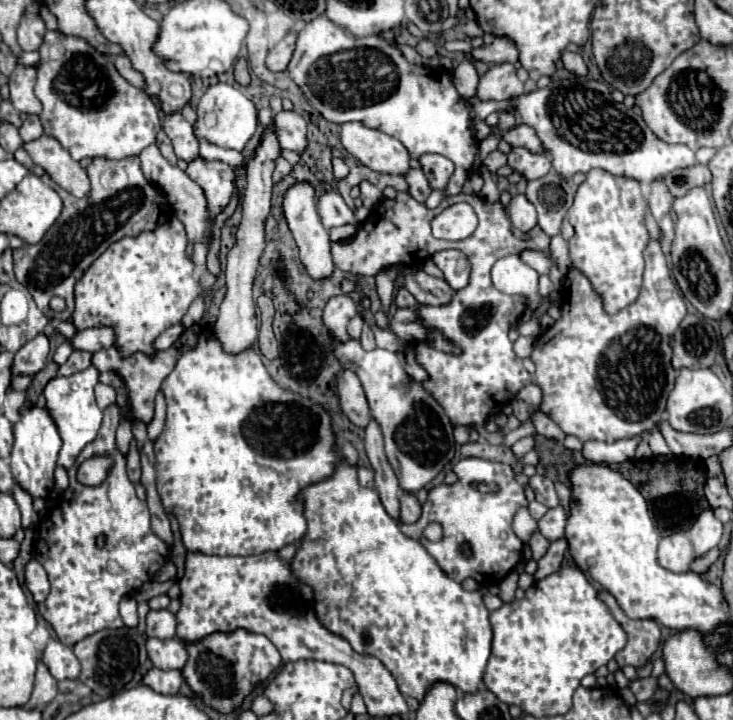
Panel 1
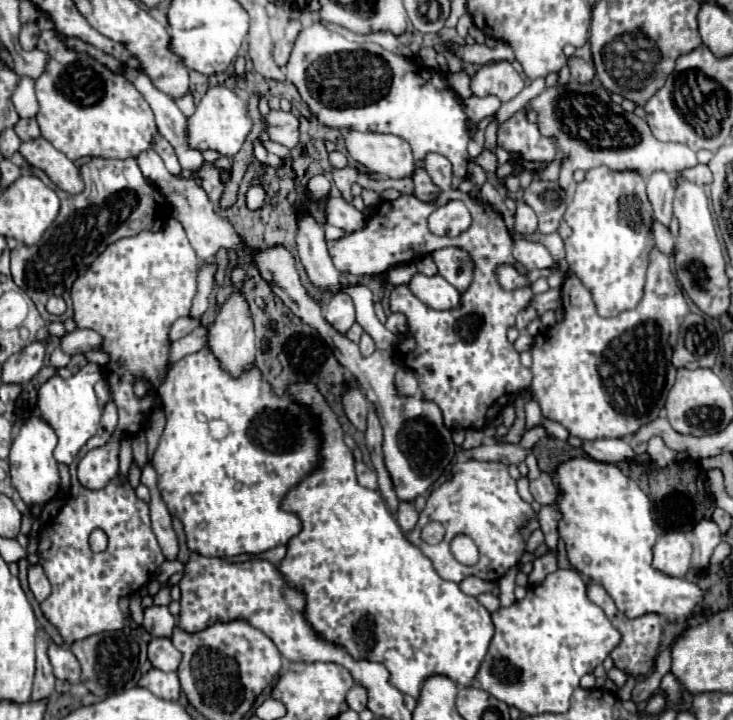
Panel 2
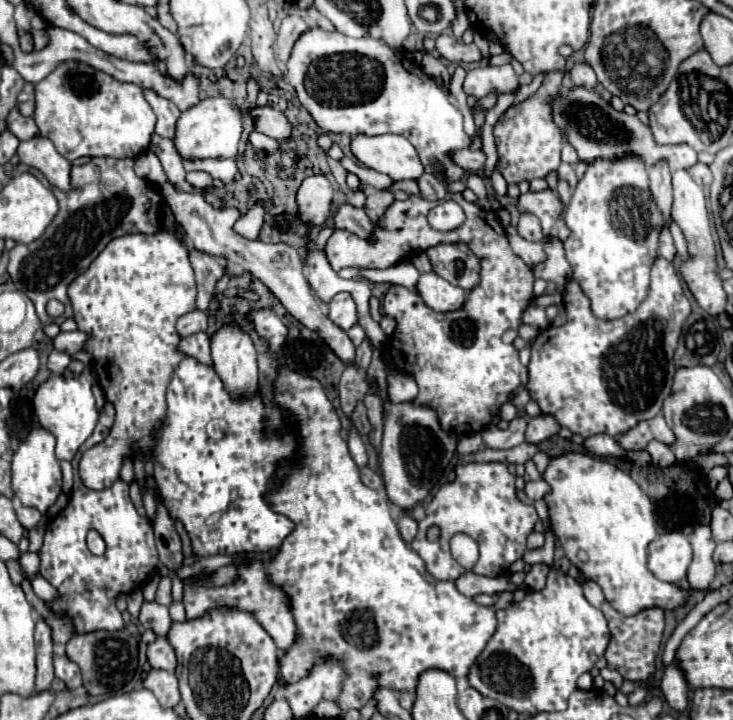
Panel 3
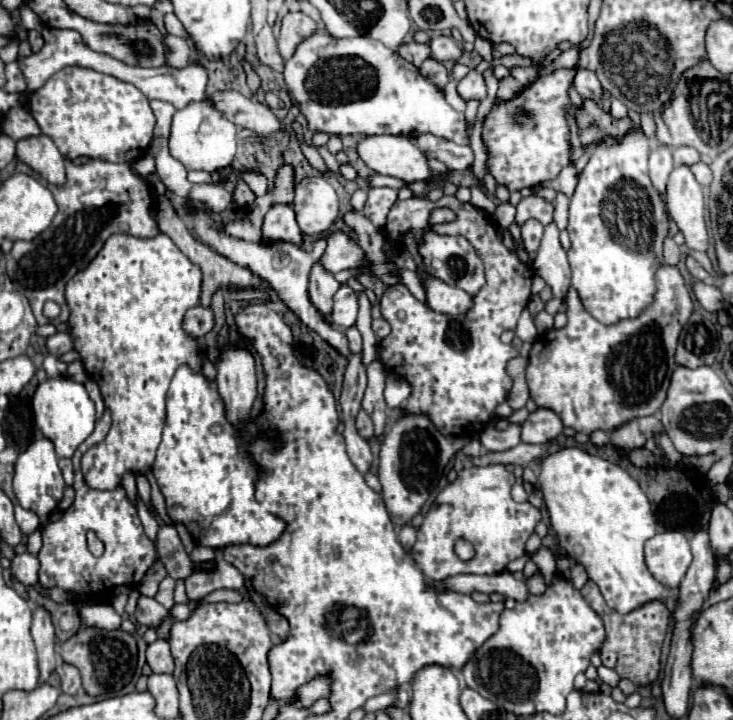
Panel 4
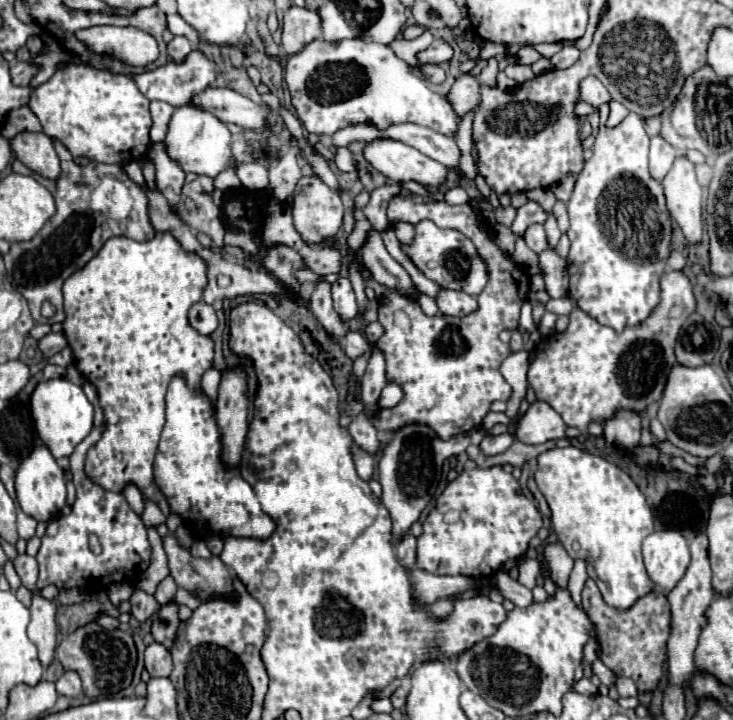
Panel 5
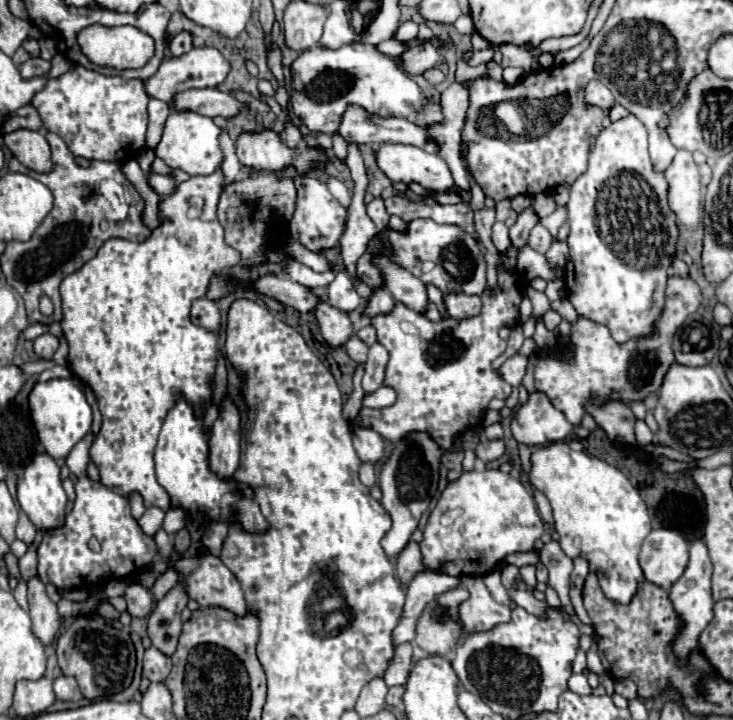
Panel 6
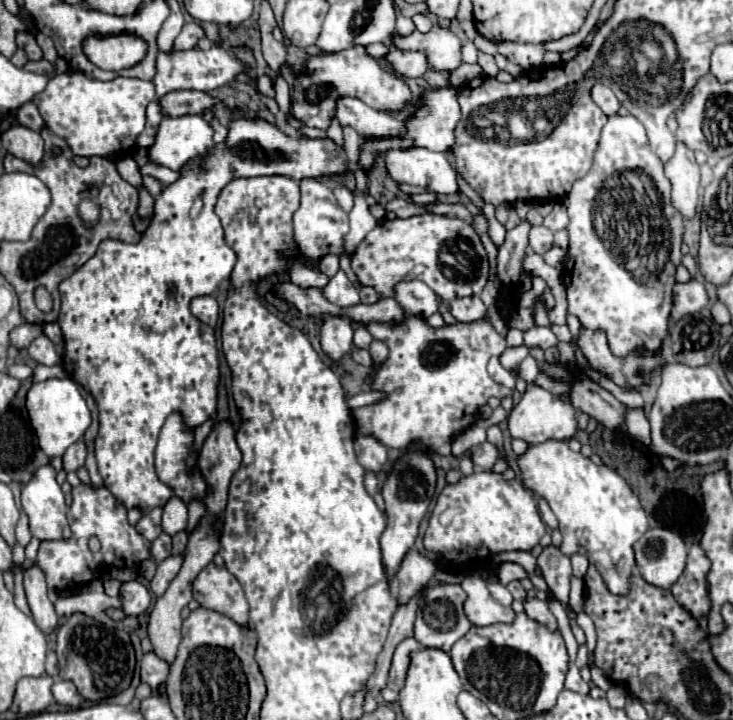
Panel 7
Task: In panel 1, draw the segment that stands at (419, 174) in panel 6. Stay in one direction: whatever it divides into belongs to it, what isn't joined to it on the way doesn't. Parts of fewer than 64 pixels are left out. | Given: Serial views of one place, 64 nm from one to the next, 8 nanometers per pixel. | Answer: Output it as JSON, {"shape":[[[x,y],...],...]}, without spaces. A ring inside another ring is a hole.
{"shape":[[[358,122],[340,126],[342,146],[364,166],[380,174],[406,174],[410,170],[410,154],[406,146],[380,130],[366,128]]]}

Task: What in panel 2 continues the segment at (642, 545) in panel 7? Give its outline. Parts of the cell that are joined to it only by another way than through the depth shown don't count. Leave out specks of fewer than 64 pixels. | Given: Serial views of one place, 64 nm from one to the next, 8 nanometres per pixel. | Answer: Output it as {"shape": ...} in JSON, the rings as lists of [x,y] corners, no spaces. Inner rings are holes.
{"shape":[[[668,532],[654,544],[654,568],[666,576],[686,576],[690,570],[692,544],[682,532]]]}

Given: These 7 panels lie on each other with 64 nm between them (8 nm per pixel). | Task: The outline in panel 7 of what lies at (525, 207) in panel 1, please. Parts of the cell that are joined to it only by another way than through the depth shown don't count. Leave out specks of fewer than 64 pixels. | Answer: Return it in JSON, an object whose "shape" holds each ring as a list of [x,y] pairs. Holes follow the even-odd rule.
{"shape":[[[534,226],[530,228],[530,248],[536,254],[544,254],[552,248],[552,232],[546,226]]]}

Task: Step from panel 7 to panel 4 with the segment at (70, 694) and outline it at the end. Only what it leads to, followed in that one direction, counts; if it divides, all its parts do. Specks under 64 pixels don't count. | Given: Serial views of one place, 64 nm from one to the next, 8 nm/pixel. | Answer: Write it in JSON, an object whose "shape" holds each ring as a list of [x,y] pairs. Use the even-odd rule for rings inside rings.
{"shape":[[[60,664],[60,666],[56,668],[56,672],[60,674],[60,690],[62,690],[64,694],[76,694],[76,692],[80,690],[82,682],[80,682],[80,672],[78,672],[78,668],[74,668],[74,666],[70,666],[70,664]]]}

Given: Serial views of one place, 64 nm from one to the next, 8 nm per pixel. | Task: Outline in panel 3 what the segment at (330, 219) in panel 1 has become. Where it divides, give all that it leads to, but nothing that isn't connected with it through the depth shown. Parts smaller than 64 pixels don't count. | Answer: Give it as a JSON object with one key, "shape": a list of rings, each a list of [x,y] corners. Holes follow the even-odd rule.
{"shape":[[[342,204],[338,208],[338,214],[334,216],[334,222],[336,222],[336,228],[350,230],[358,238],[364,238],[364,240],[368,240],[370,238],[370,232],[374,230],[374,224],[366,216],[366,212],[362,208],[354,208],[350,204]]]}

